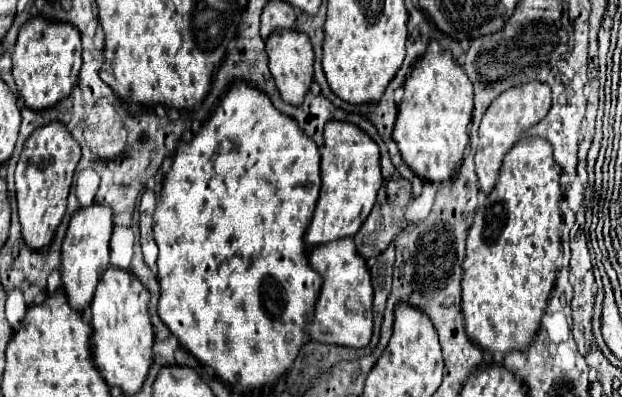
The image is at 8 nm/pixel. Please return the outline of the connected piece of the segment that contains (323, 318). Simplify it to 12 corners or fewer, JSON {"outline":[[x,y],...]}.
{"outline":[[353,239],[315,247],[323,277],[311,339],[373,337],[373,287]]}

